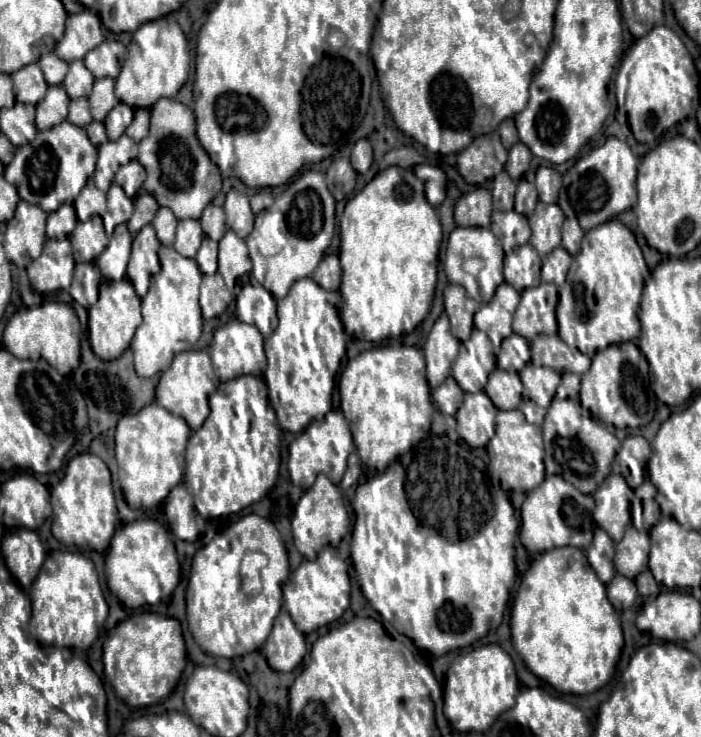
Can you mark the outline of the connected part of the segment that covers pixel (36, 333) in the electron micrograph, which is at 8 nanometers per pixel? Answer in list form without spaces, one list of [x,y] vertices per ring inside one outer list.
[[[45,302],[37,308],[25,308],[13,314],[3,332],[3,344],[19,360],[45,358],[59,374],[69,375],[79,366],[79,336],[81,328],[75,310],[63,302]]]

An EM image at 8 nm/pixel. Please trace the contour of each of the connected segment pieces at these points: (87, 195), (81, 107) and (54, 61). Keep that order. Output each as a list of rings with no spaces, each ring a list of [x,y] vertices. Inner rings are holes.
[[[93,180],[87,182],[87,186],[83,188],[83,192],[77,196],[77,200],[73,202],[79,220],[89,220],[91,216],[105,214],[105,194],[99,192],[99,188],[95,188]]]
[[[79,98],[79,100],[73,100],[73,102],[69,104],[69,116],[67,116],[67,122],[85,128],[91,120],[93,120],[93,118],[91,118],[91,110],[89,110],[87,98]]]
[[[49,52],[49,54],[43,54],[39,58],[39,66],[43,70],[43,76],[47,80],[49,86],[55,86],[55,84],[61,84],[65,74],[67,74],[67,68],[69,64],[65,60],[59,60],[59,56],[55,56],[55,52]]]

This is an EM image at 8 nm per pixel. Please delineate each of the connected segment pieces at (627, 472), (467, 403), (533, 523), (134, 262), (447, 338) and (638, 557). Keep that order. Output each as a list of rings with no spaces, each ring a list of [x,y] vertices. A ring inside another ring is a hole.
[[[629,436],[623,440],[623,446],[615,456],[613,472],[621,474],[631,488],[637,488],[645,480],[649,456],[651,456],[649,442],[643,436]]]
[[[485,392],[465,394],[463,406],[457,412],[457,432],[471,446],[485,446],[495,435],[497,408]]]
[[[547,476],[543,480],[543,484],[539,484],[539,488],[535,488],[533,492],[527,494],[527,500],[523,502],[521,508],[521,544],[529,550],[529,552],[545,552],[551,548],[559,548],[559,546],[577,546],[586,548],[593,539],[592,532],[580,532],[580,536],[573,534],[573,529],[565,524],[561,505],[567,496],[573,496],[567,489],[567,481],[562,476]]]
[[[147,224],[133,240],[133,252],[127,266],[127,278],[131,280],[131,284],[135,286],[135,292],[141,298],[149,290],[151,276],[159,272],[159,258],[157,258],[159,246],[161,246],[159,238],[155,236],[155,228],[151,224]]]
[[[443,312],[437,318],[423,346],[423,354],[427,362],[427,382],[431,388],[443,384],[443,380],[451,374],[451,364],[455,362],[457,352],[459,352],[459,340],[451,334],[449,318]]]
[[[633,526],[627,528],[623,540],[615,544],[615,568],[621,576],[635,578],[643,570],[647,570],[649,558],[649,536],[647,532],[639,532]]]

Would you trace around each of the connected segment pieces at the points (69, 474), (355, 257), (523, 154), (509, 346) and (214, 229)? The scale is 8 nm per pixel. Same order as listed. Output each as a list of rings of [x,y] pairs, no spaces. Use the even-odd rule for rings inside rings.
[[[95,454],[75,456],[65,470],[65,478],[51,490],[53,506],[53,536],[63,544],[105,552],[117,526],[117,508],[111,488],[111,472]],[[59,522],[59,530],[57,530]]]
[[[399,166],[379,172],[346,203],[339,221],[343,280],[340,318],[345,332],[372,343],[409,334],[427,316],[437,284],[437,254],[443,239],[435,208],[423,196],[423,182]]]
[[[517,142],[511,150],[509,150],[509,160],[505,164],[505,170],[509,172],[509,176],[517,182],[527,170],[529,170],[529,164],[531,164],[531,150],[523,144],[523,142]]]
[[[513,332],[501,344],[500,352],[497,355],[497,368],[518,372],[529,362],[530,358],[529,342],[523,336]]]
[[[209,204],[209,206],[203,210],[201,226],[203,226],[203,232],[205,232],[211,240],[219,240],[219,238],[225,234],[225,230],[227,230],[227,228],[225,228],[225,212],[223,212],[223,208]]]

